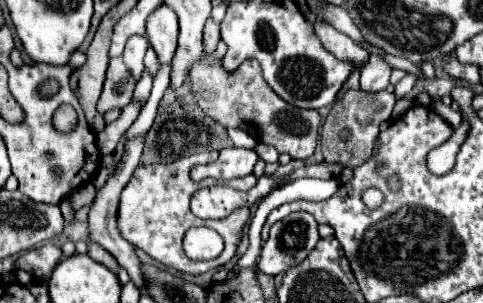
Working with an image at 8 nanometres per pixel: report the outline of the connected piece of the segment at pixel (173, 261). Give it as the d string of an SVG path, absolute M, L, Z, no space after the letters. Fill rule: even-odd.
M209 152L179 158L171 164L139 164L133 178L121 192L119 210L117 210L117 228L127 242L131 242L135 248L141 248L163 266L175 268L187 274L203 274L203 272L226 265L235 256L241 228L249 222L247 208L239 208L221 220L201 220L191 214L189 198L195 188L193 188L193 180L189 178L189 170L193 168L193 164L207 164L207 162L209 162ZM193 226L215 228L221 234L225 248L220 256L207 262L197 262L197 260L187 258L181 242L183 242L185 232Z

